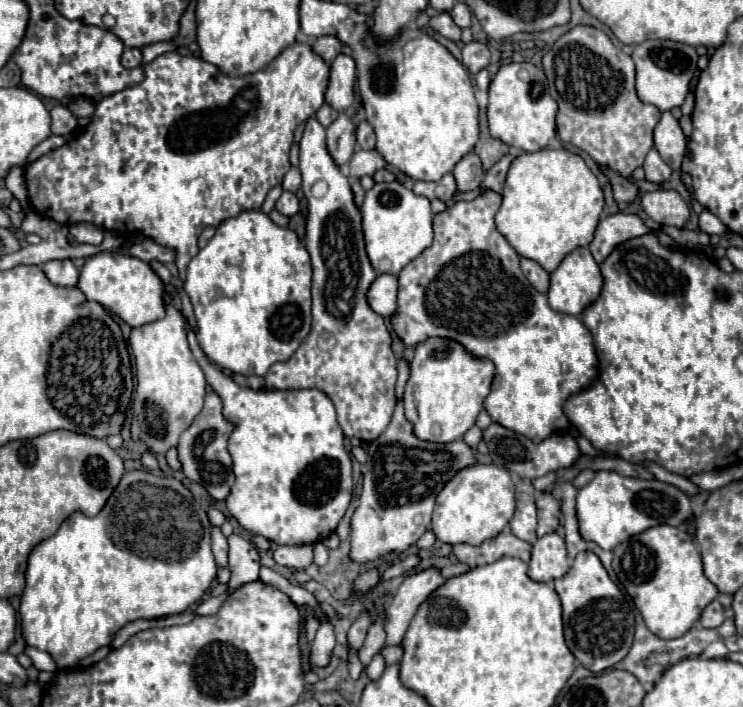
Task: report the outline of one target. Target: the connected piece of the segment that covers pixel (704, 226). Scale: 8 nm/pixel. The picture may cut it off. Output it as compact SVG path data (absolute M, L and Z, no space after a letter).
M703 209L699 213L699 229L707 235L723 235L727 231L727 227L713 213L709 213L707 209Z

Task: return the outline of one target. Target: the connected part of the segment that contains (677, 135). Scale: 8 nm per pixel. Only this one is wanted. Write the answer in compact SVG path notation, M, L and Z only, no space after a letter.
M663 113L661 121L655 127L655 149L671 169L681 169L685 147L687 141L679 127L679 121L671 113Z

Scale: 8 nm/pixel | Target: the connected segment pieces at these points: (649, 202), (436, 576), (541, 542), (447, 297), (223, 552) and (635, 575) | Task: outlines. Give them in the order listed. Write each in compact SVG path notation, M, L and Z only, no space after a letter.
M657 189L641 195L643 211L659 225L681 229L689 219L689 205L673 189Z
M425 569L409 575L389 601L385 609L385 645L399 645L405 637L409 621L417 613L419 605L443 585L443 577L437 569Z
M557 533L543 535L533 545L531 561L529 561L529 577L541 583L553 583L563 577L569 569L565 541Z
M485 191L473 201L457 201L447 211L435 215L433 245L399 273L399 309L391 323L405 345L417 345L427 337L451 337L463 343L469 353L491 359L495 365L493 395L485 399L484 409L495 423L539 443L553 433L569 429L563 403L569 395L593 385L599 375L599 359L595 355L593 337L583 321L575 315L553 311L547 297L521 273L517 251L495 227L495 213L499 207L501 195Z
M219 527L211 529L211 547L219 567L227 567L227 537L221 533Z
M651 527L617 545L613 553L613 571L633 597L647 629L661 639L685 635L699 621L703 609L719 595L719 589L703 573L701 555L693 537L681 527Z

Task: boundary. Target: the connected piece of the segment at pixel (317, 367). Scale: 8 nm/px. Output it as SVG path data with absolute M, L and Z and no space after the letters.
M315 117L307 121L303 139L299 141L299 169L303 175L303 193L309 203L307 215L307 233L305 247L313 265L313 325L309 337L301 343L301 347L293 353L293 357L285 363L275 363L265 375L267 389L307 389L317 387L325 391L335 409L337 421L343 433L349 439L375 441L385 431L391 421L395 409L395 381L397 381L397 357L391 349L391 333L381 315L377 315L367 303L367 291L373 279L377 277L375 269L369 263L363 243L363 227L361 227L361 211L355 205L353 191L349 179L335 165L333 157L325 145L325 127L319 125Z

